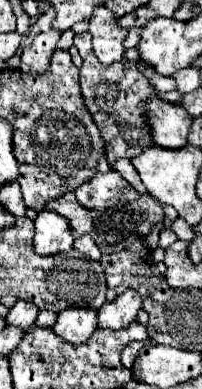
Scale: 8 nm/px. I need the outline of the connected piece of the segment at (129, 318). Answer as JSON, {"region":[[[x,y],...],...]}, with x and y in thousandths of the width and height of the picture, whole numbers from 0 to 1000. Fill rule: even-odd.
{"region":[[[624,746],[564,776],[525,776],[485,797],[485,843],[594,848],[673,823],[683,797],[703,792],[703,766],[673,746]]]}

